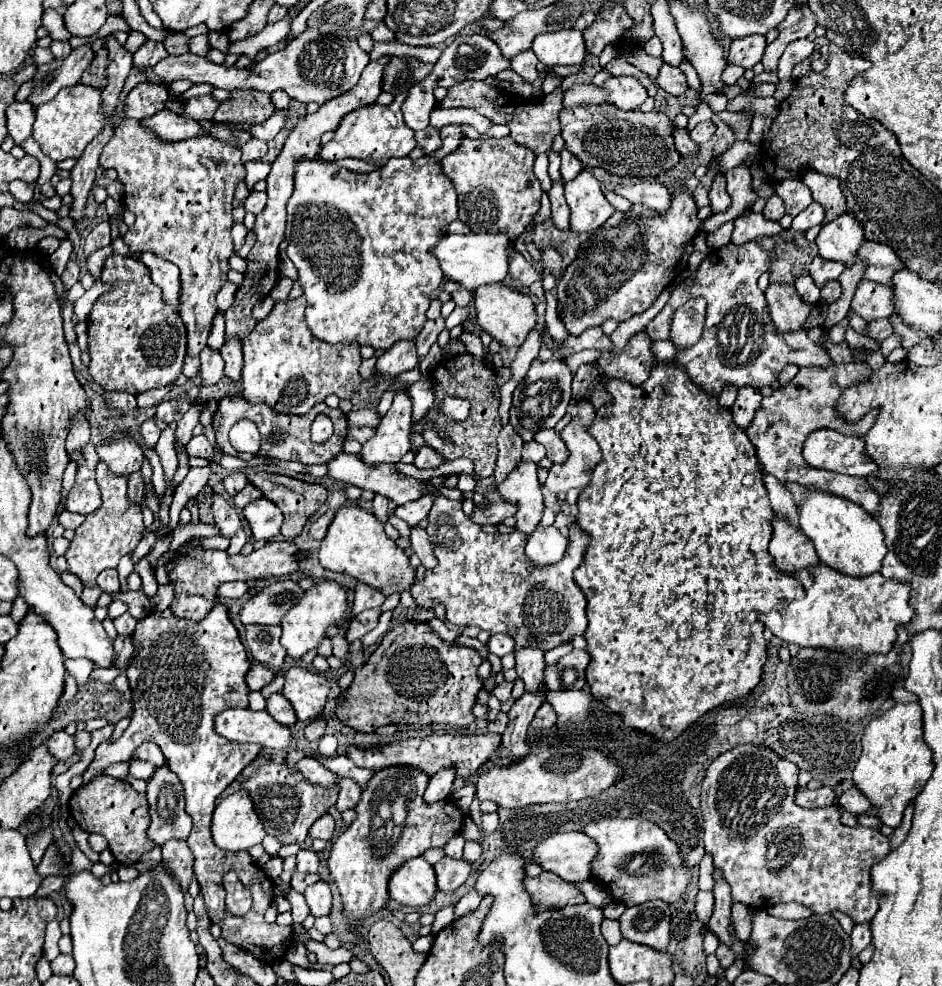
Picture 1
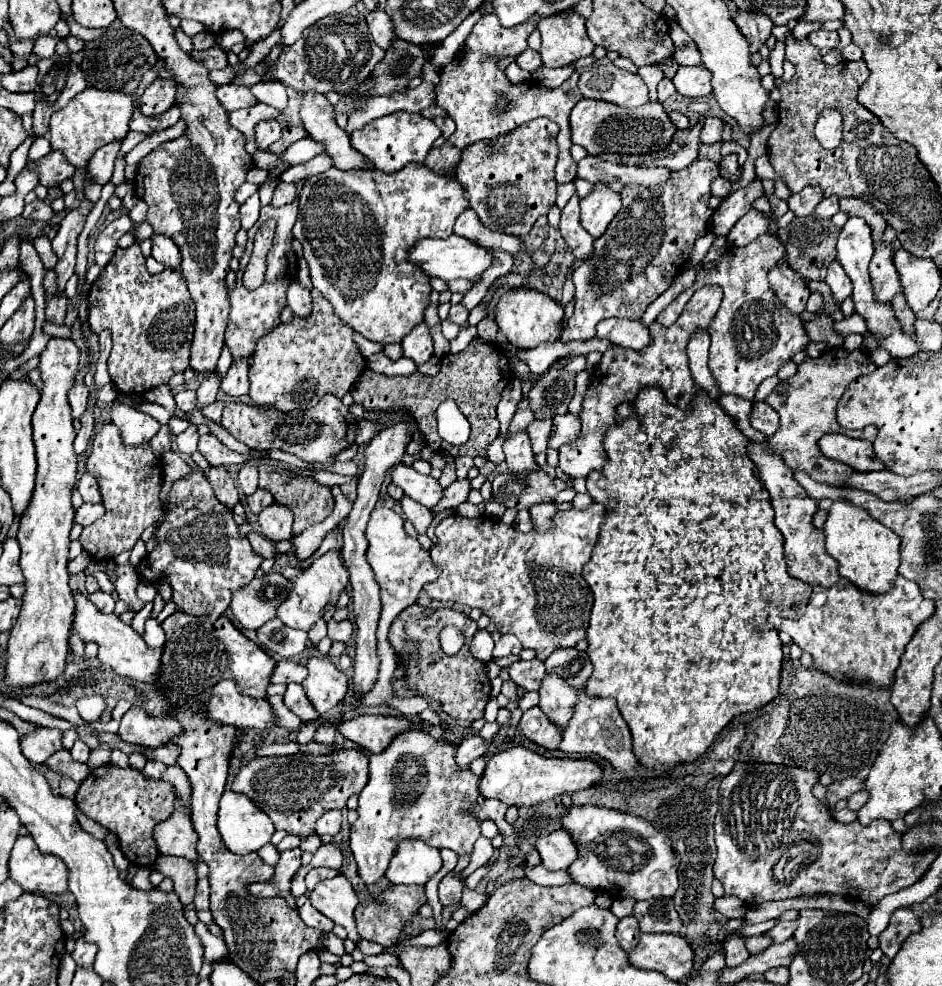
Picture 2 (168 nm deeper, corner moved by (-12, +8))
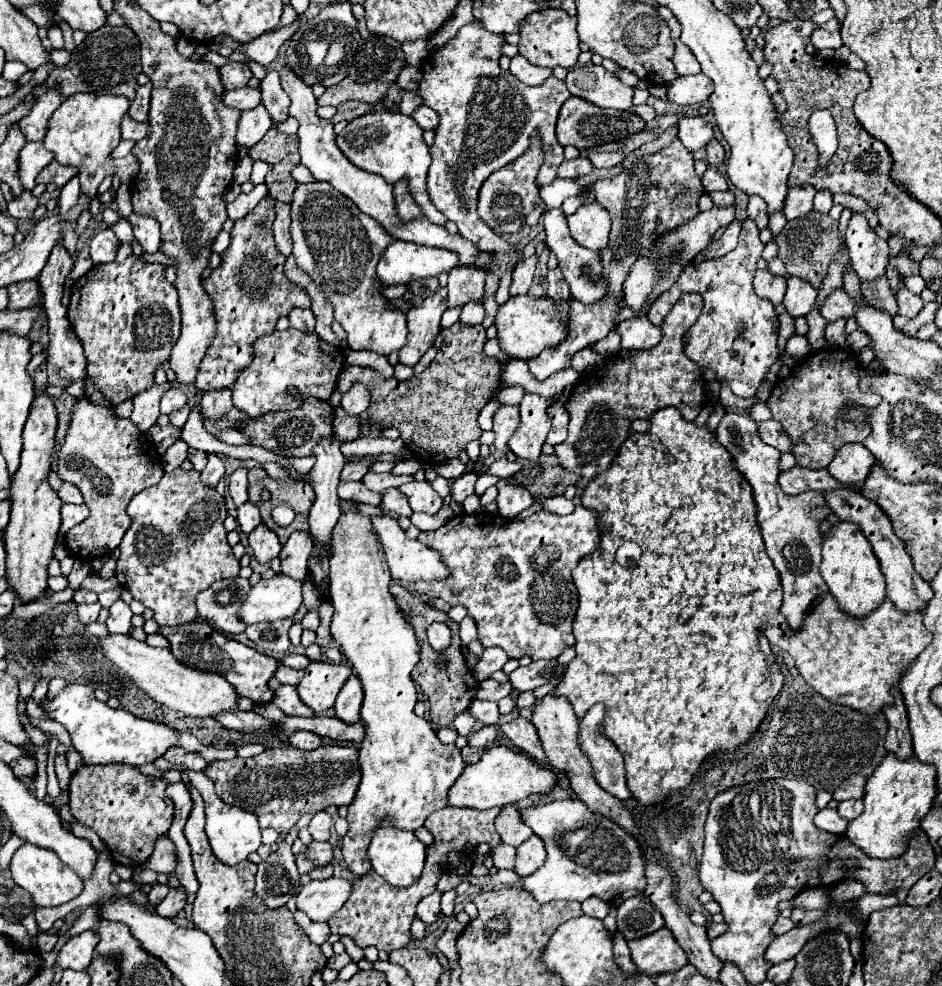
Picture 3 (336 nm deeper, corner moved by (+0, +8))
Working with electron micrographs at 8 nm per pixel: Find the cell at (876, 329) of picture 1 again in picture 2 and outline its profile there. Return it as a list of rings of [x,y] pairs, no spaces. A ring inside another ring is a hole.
[[[855,312],[851,318],[845,318],[845,320],[841,320],[841,322],[835,322],[833,324],[833,330],[835,330],[835,334],[839,334],[839,336],[847,336],[847,334],[865,334],[867,332],[867,324],[865,324],[865,320]]]

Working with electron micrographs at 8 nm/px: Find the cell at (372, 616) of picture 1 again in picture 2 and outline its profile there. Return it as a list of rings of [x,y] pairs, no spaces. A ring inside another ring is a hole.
[[[329,620],[327,624],[327,636],[331,640],[337,640],[337,642],[349,642],[351,636],[353,636],[353,624],[349,620],[343,620],[343,622],[337,622],[337,620]]]

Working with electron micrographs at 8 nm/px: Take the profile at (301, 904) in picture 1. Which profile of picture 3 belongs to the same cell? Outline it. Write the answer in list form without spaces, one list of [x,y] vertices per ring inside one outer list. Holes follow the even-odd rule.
[[[295,910],[293,912],[293,918],[297,920],[297,924],[307,932],[307,936],[309,936],[309,940],[311,942],[315,942],[315,944],[323,944],[323,942],[327,942],[327,938],[329,938],[329,924],[317,924],[317,922],[313,922],[313,920],[309,920],[307,916],[305,916],[305,912],[301,912],[301,910]]]

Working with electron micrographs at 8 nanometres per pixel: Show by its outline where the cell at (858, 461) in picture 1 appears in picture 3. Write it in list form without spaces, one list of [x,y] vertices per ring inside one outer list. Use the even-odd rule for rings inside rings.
[[[845,444],[827,466],[829,474],[843,484],[863,484],[875,464],[875,456],[863,444]]]

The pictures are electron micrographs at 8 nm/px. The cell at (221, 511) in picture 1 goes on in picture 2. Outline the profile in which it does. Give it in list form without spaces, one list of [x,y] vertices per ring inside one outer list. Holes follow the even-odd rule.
[[[209,468],[207,470],[207,478],[215,490],[215,496],[221,504],[233,508],[239,502],[239,494],[235,488],[235,482],[231,478],[231,474],[225,468]]]

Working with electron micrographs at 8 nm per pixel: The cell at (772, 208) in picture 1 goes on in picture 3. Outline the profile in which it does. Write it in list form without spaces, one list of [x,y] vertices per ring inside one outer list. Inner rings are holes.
[[[749,196],[749,208],[747,208],[747,214],[751,220],[755,220],[755,224],[761,228],[767,226],[769,222],[769,216],[767,216],[767,204],[765,200],[761,200],[761,196]]]

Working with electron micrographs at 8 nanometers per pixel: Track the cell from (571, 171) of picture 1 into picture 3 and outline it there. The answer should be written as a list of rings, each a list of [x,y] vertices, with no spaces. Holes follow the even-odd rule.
[[[579,156],[579,158],[573,158],[573,160],[565,160],[565,162],[559,166],[557,176],[559,176],[559,178],[579,178],[579,176],[589,174],[591,170],[595,170],[593,164],[591,164],[591,160]]]

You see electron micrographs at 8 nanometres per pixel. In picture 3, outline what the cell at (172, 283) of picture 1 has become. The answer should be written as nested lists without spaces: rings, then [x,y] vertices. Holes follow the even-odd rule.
[[[131,214],[127,220],[131,222],[135,238],[143,246],[143,250],[149,252],[149,254],[159,252],[159,248],[161,248],[159,224],[153,218],[145,218],[145,216],[139,216],[139,214]]]

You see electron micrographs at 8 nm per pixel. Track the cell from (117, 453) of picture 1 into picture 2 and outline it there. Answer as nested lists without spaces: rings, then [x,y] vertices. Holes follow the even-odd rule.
[[[119,400],[113,402],[111,422],[121,430],[121,436],[125,440],[125,444],[129,444],[129,446],[147,444],[161,428],[161,424],[153,416],[149,416],[141,410],[135,410]]]

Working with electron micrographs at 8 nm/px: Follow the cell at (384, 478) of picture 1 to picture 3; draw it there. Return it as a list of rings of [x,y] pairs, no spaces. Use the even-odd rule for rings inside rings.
[[[413,480],[409,484],[401,484],[399,490],[407,496],[413,512],[435,514],[443,506],[443,500],[437,496],[437,492],[431,488],[431,484],[425,480],[423,482]]]

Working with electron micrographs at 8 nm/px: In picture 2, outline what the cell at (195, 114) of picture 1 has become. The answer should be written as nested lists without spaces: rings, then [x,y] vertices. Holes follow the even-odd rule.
[[[237,84],[219,86],[217,98],[219,98],[221,106],[229,112],[239,110],[239,108],[251,108],[257,104],[257,98],[251,94],[251,90],[247,86],[237,86]]]

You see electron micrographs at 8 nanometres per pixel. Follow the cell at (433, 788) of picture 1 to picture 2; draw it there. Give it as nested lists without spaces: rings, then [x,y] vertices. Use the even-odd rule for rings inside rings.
[[[467,736],[461,740],[457,748],[457,764],[459,766],[469,766],[475,758],[483,756],[489,752],[489,742],[481,736]]]

